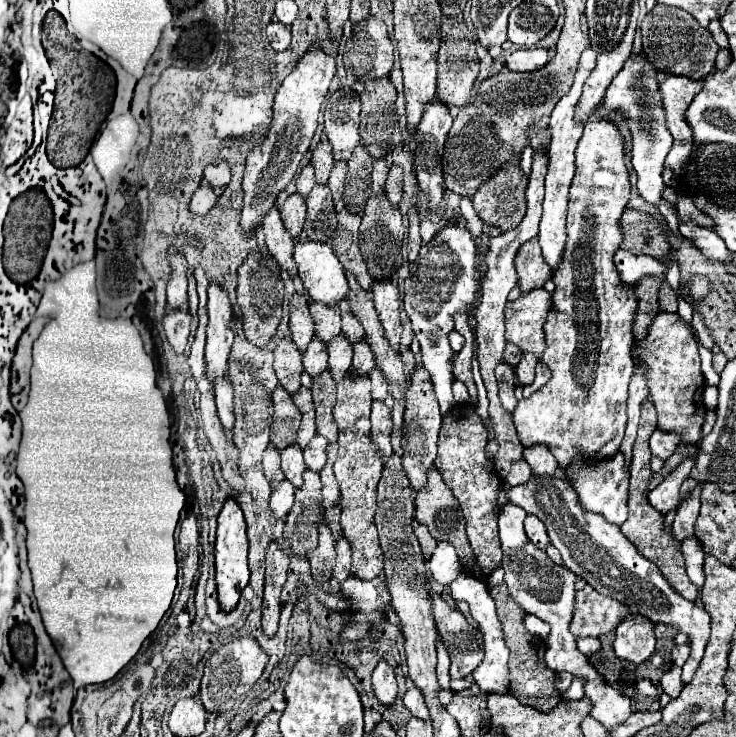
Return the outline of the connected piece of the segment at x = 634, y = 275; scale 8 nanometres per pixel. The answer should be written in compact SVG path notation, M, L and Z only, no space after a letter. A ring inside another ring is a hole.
M618 249L614 253L614 263L616 263L616 271L622 279L622 285L628 285L628 287L632 287L644 275L664 277L664 265L660 265L656 259L650 259L644 255L632 255L630 251Z

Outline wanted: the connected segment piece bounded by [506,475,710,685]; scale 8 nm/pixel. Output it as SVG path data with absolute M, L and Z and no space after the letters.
M534 475L528 483L508 489L506 497L510 503L522 507L526 513L534 513L546 525L550 541L560 551L566 567L574 571L578 577L582 577L588 585L592 585L598 593L626 603L626 607L638 611L640 615L646 615L654 623L666 623L690 635L692 653L682 667L682 685L690 683L694 671L702 661L704 647L710 637L708 613L704 609L698 609L694 603L686 601L682 595L678 595L668 585L658 567L652 561L644 559L616 525L608 523L602 515L590 513L584 507L580 507L578 495L574 493L568 479L548 475L542 475L542 479L538 479Z

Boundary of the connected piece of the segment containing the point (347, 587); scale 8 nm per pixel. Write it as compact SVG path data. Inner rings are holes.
M346 579L342 583L342 591L348 595L348 599L352 601L352 609L350 609L350 625L344 629L342 639L354 641L354 639L362 639L366 637L368 629L376 623L380 623L384 619L384 605L390 603L390 595L386 585L382 585L382 589L378 587L380 581L372 579L372 581L362 581L362 579Z

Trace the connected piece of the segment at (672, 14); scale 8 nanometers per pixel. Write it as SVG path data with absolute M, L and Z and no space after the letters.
M656 5L640 23L642 35L642 51L650 59L650 63L668 75L682 75L688 79L704 79L714 69L714 59L718 53L718 45L714 43L708 29L700 27L700 23L682 9Z

